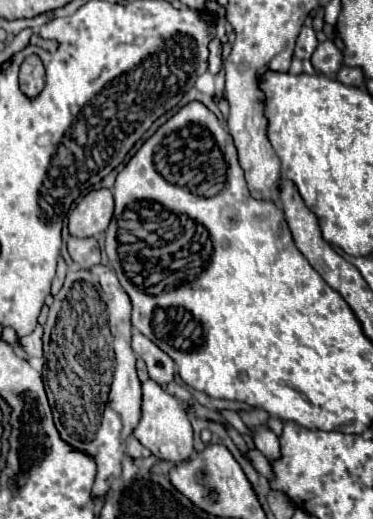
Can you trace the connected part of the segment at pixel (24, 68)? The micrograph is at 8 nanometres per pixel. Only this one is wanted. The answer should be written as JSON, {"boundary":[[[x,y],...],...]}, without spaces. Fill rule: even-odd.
{"boundary":[[[27,56],[21,64],[19,70],[19,82],[21,82],[21,90],[23,94],[27,94],[29,98],[33,98],[35,94],[39,94],[45,86],[45,70],[43,64],[39,60],[39,56]]]}

